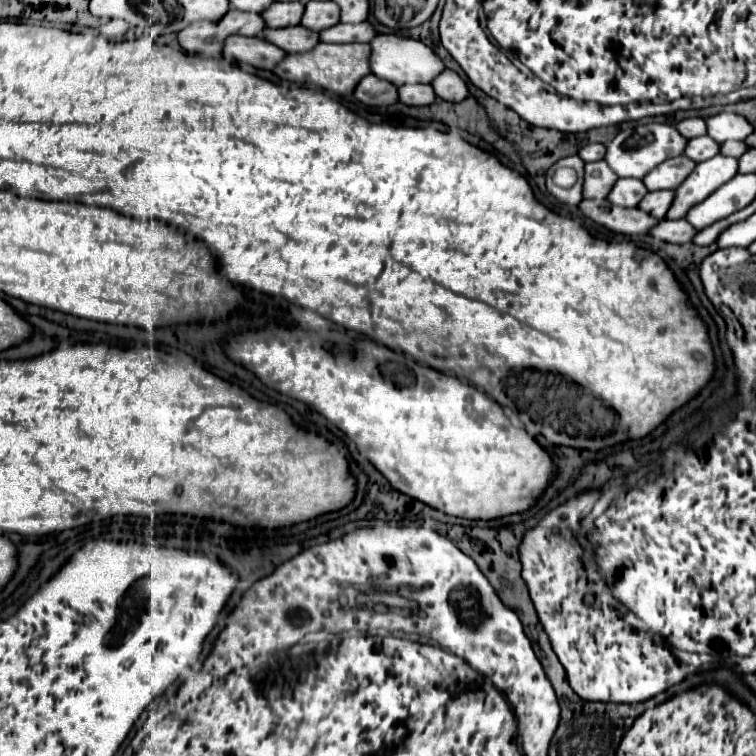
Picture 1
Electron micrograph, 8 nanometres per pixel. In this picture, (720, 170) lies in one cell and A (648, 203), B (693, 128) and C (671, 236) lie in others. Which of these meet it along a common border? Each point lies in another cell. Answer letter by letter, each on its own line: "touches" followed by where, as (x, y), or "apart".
A: touches (670, 204)
B: apart
C: touches (673, 219)

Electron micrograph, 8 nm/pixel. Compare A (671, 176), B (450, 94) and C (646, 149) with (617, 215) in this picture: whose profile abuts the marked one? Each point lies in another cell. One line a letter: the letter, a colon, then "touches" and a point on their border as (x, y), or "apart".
A: apart
B: apart
C: apart

